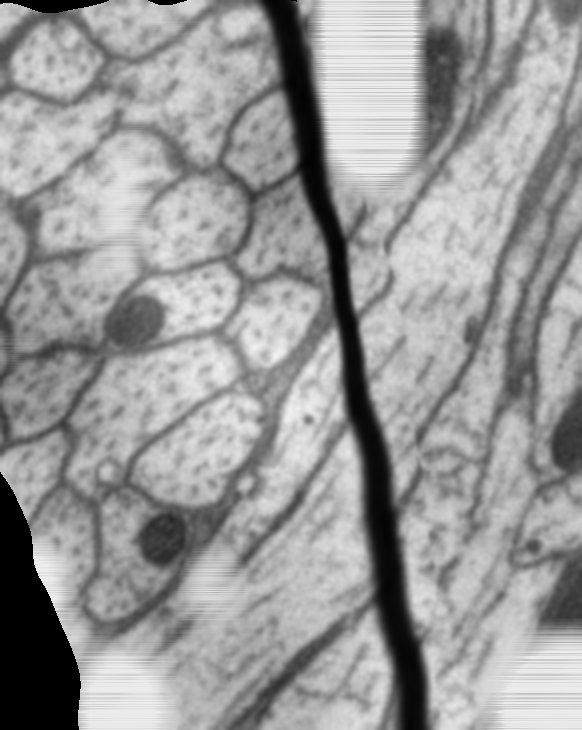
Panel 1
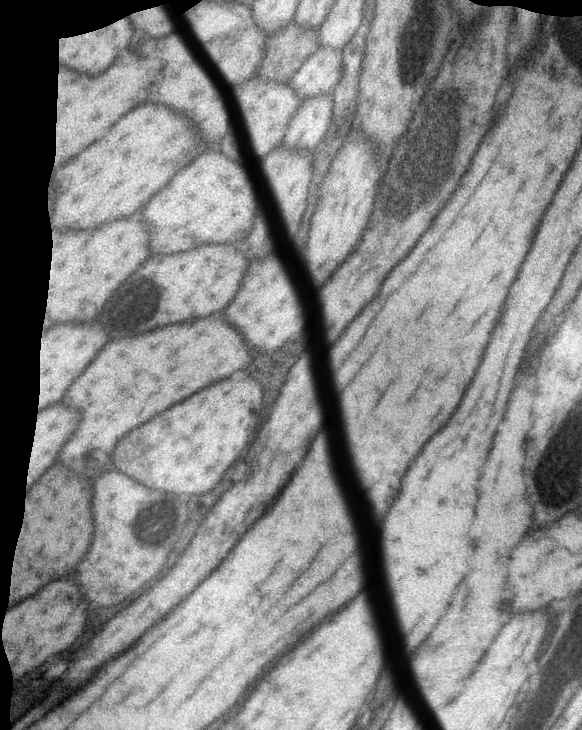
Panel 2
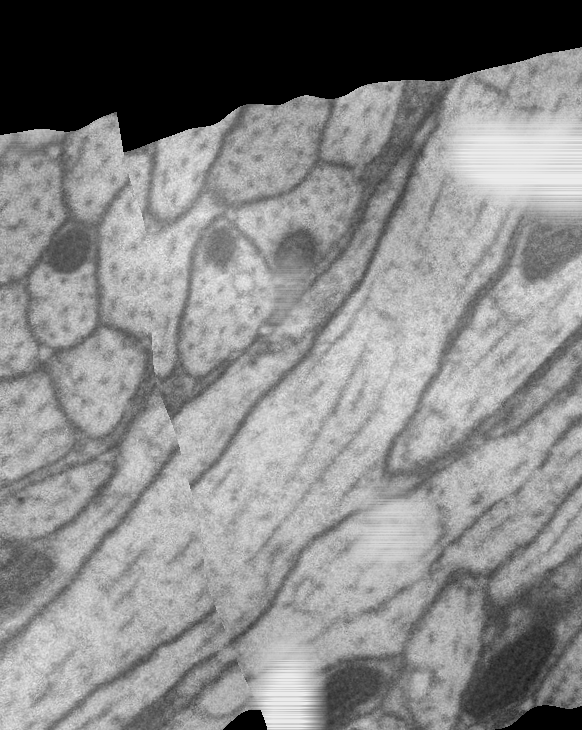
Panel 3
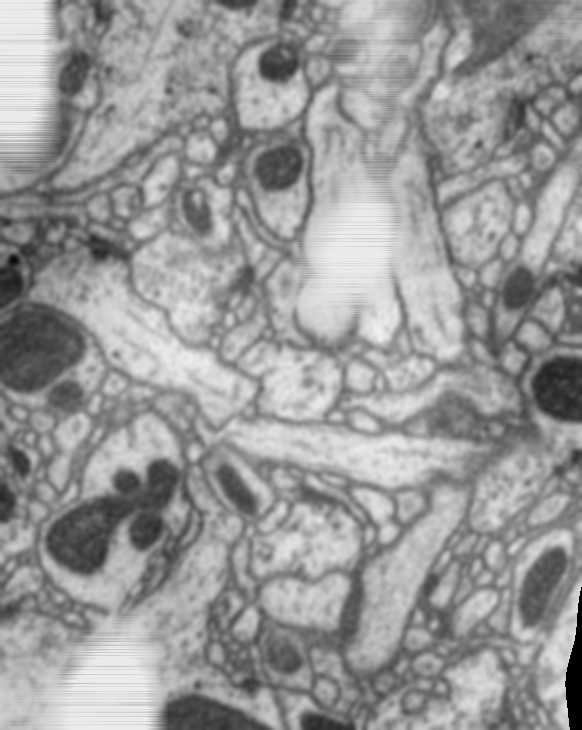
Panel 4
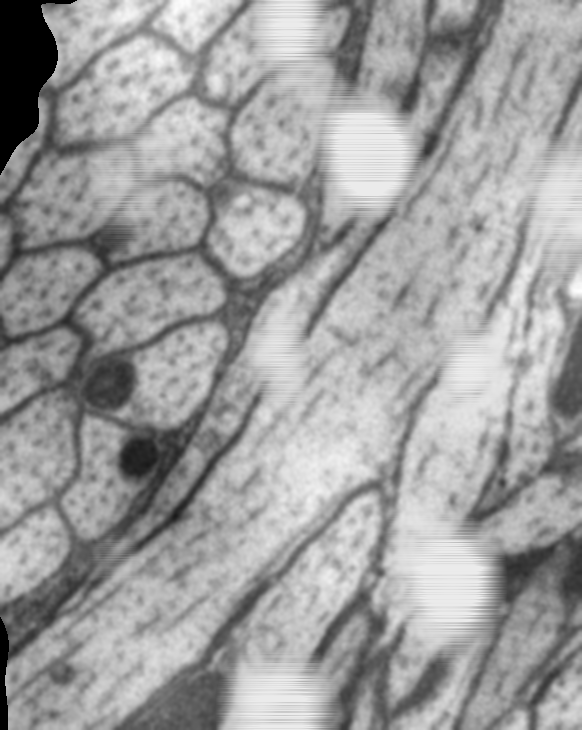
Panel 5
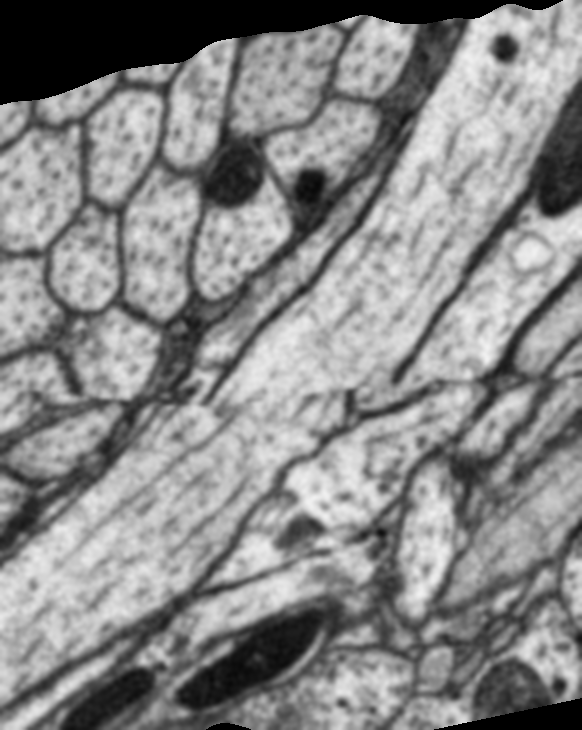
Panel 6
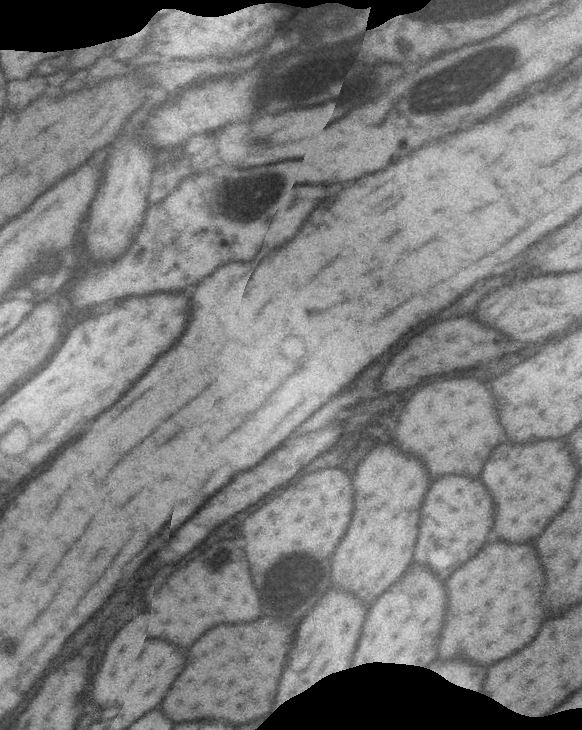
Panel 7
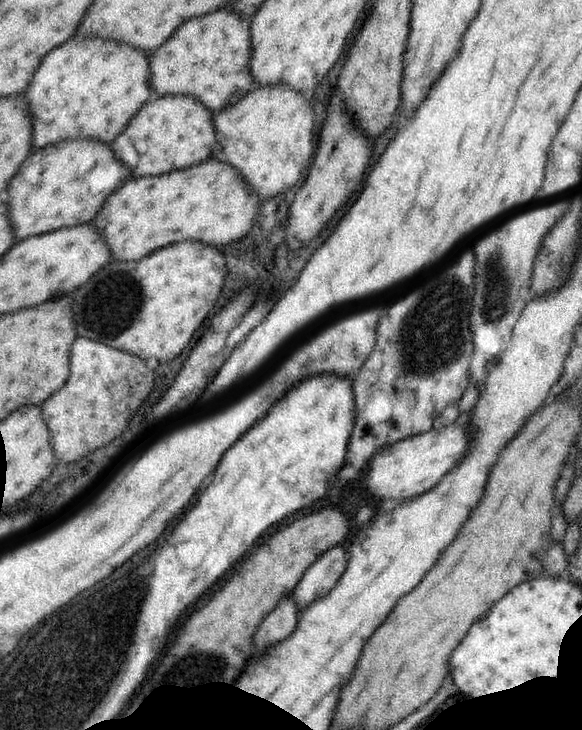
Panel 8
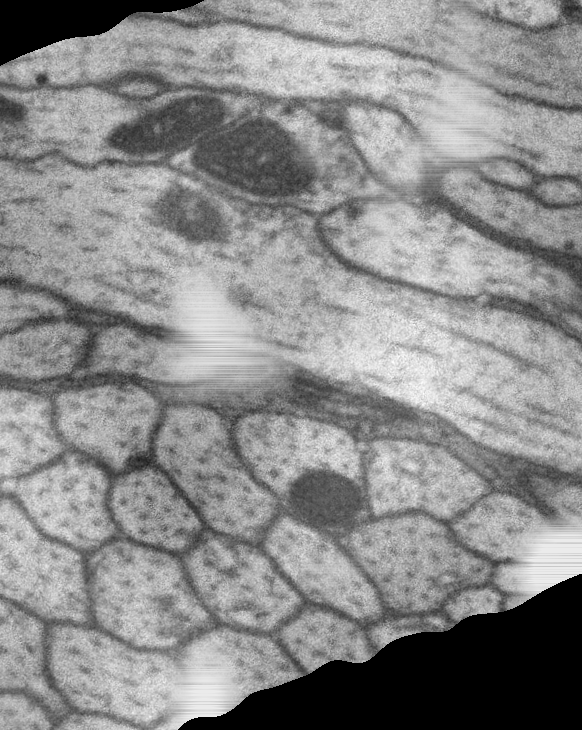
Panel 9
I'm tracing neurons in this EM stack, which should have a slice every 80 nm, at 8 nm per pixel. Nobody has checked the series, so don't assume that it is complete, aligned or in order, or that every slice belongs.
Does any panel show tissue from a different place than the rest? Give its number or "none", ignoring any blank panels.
4

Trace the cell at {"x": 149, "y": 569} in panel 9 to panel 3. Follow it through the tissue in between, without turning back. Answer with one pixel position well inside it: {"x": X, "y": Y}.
{"x": 18, "y": 207}

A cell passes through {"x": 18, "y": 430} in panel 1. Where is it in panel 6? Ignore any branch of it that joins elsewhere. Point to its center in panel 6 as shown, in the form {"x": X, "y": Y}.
{"x": 120, "y": 140}

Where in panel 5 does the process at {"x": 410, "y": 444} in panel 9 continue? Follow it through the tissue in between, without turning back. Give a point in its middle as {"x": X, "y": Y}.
{"x": 116, "y": 463}

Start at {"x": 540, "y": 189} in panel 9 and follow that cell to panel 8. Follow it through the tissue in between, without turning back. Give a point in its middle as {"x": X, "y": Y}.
{"x": 281, "y": 622}

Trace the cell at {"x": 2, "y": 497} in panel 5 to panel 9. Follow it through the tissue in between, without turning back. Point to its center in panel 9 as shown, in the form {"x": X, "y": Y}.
{"x": 415, "y": 561}

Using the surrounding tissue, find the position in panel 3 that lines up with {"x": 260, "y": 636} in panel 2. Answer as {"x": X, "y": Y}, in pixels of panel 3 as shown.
{"x": 434, "y": 305}

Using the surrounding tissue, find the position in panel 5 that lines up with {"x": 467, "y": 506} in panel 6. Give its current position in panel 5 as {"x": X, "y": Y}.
{"x": 506, "y": 567}

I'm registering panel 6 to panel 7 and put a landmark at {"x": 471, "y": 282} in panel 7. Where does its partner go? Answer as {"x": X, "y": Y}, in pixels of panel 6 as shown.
{"x": 66, "y": 512}

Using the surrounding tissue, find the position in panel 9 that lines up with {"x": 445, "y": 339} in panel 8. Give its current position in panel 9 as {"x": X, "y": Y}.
{"x": 257, "y": 145}

